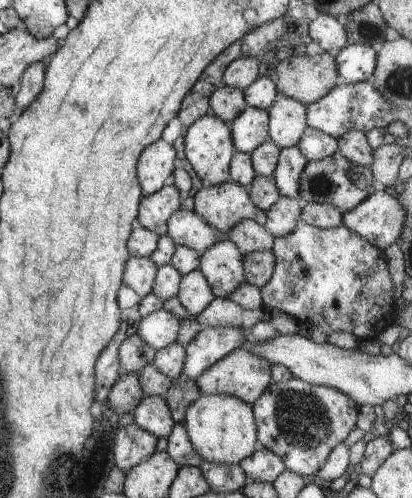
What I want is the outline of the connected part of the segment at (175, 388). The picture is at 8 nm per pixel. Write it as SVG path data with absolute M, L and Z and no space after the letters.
M183 377L174 381L164 398L175 423L184 423L188 406L198 400L200 396L200 390L194 381Z

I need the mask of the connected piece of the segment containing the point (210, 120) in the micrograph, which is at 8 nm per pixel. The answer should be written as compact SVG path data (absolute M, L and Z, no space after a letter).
M209 114L196 120L185 132L185 135L184 148L186 150L184 154L186 154L188 162L192 165L194 172L200 177L200 180L206 180L212 185L230 182L229 167L236 150L232 143L229 124L226 124L219 117Z

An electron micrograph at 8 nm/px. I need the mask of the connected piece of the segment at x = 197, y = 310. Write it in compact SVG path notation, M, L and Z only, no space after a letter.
M201 271L182 276L177 298L192 318L197 318L216 299Z

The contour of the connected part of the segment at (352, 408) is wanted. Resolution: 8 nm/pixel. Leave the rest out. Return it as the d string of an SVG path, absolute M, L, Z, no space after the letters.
M290 377L288 381L273 383L252 405L258 440L282 460L287 470L309 480L314 479L326 463L330 452L338 444L344 443L350 432L357 428L359 408L350 396L345 396L334 388L310 385L295 377Z

